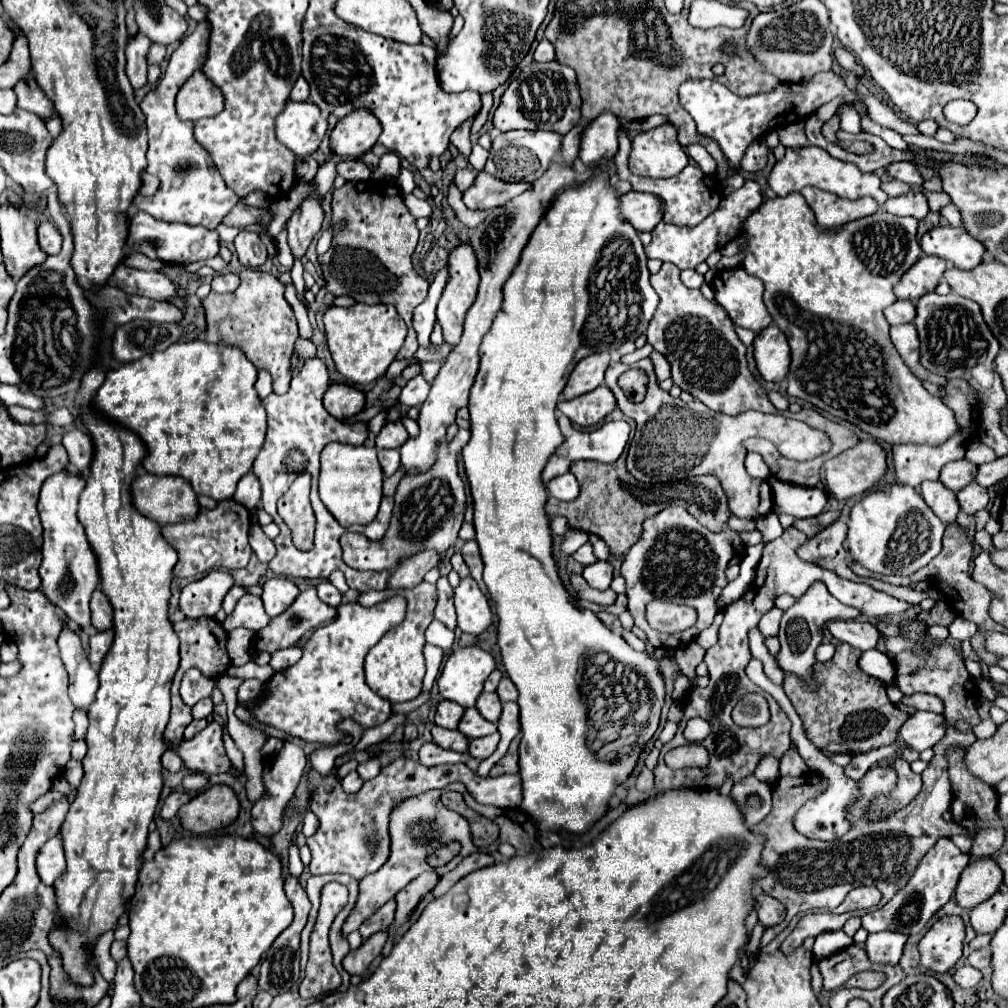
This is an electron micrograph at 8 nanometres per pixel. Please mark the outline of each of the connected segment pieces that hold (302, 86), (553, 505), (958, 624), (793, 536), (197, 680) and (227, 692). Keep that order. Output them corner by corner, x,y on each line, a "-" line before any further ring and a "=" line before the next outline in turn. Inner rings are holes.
300,75
298,81
296,81
296,85
294,85
294,89
292,89
292,93
290,93
290,99
294,99
294,101
306,101
308,97
310,97
308,83
306,83
306,79
=
622,455
614,463
598,463
598,461
576,461
570,471
576,475
580,483
580,495
570,503
560,503
556,499
548,499
546,513
550,517
562,515
568,519
572,529
594,533
610,549
610,555
622,557
632,543
638,541
642,533
642,521
656,515
660,509
668,505
684,507
698,523
712,531
720,531
726,527
732,511
728,509
726,495
722,491
722,483
714,475
690,477
678,483
656,483
646,485
630,475
626,469
626,455
=
956,617
954,623
950,625
950,637
952,639
964,641
964,639
970,639
974,633
976,633
976,625
966,621
966,619
962,619
962,617
=
790,527
778,539
766,543
754,583
738,601
734,601
726,607
726,615
724,615
724,621
722,621
720,631
718,631
718,643
706,651
704,663
708,665
708,675
710,675
708,687
706,689
692,689
686,695
682,721
692,719
692,717
702,717
712,727
712,733
704,741
700,741
700,745
704,745
708,749
708,755
710,755
710,763
706,767
702,767
702,783
708,783
708,787
720,787
726,773
730,773
734,777
734,781
740,781
742,777
754,773
754,769
764,753
770,753
770,755
780,759
784,755
784,751
790,747
790,721
788,721
788,717
782,713
782,709
772,699
772,695
764,693
744,673
744,667
750,661
750,649
748,649
748,637
746,637
748,629
756,627
760,617
774,607
774,599
778,595
790,593
794,597
800,597
800,595
804,595
804,591
808,591
808,587
812,587
812,583
820,581
828,587
830,595
834,595
844,605
852,605
852,607
862,609
864,615
868,615
868,617
900,613
900,611
910,609
908,603
898,601
892,595
886,595
882,591
876,591
870,585
842,579
832,571
826,571
814,563
806,563
806,561
798,559
796,547
800,547
804,541
806,541
804,533
-
746,693
762,693
768,699
770,713
772,713
770,723
756,727
756,729
750,729
750,727
740,727
732,721
730,713
732,713
736,701
=
188,669
180,683
180,695
186,705
194,705
204,697
210,697
216,687
216,679
202,675
198,669
=
222,675
218,677
218,687
224,693
224,699
228,701
228,711
234,711
234,703
236,703
236,687
242,683
242,679
230,677
230,675

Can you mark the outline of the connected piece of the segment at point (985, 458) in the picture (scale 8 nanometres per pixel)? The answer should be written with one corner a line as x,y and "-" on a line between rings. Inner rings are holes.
976,439
976,441
972,441
972,443
968,445
966,459
968,459
968,461
972,461
974,465
979,466
984,465
984,463
994,461
994,459
996,459
996,453
994,453
988,445
984,445
980,439

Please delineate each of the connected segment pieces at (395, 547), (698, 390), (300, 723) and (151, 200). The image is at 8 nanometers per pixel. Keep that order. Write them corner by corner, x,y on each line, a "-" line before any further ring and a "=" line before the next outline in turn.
460,429
452,441
440,443
438,461
428,473
404,477
400,481
394,497
392,523
380,543
372,543
358,533
342,535
344,561
350,567
360,571
394,569
402,557
410,557
416,551
424,549
436,549
438,553
446,553
446,549
458,541
458,529
462,525
466,509
466,491
458,475
458,453
468,443
468,439
470,431
=
664,263
662,269
650,277
650,283
660,297
660,303
646,335
648,343
670,361
674,383
720,413
744,413
750,409
778,413
766,397
766,389
762,389
748,371
746,347
734,333
724,307
706,301
700,291
684,287
680,271
672,263
=
392,597
378,605
364,607
360,603
340,605
338,619
332,625
318,627
306,645
302,647
302,659
276,673
266,683
266,699
250,707
258,721
286,731
294,737
320,743
336,743
344,735
336,729
336,723
352,717
356,723
374,727
384,723
390,715
390,701
378,697
364,681
364,657
378,637
384,637
392,627
404,619
404,597
=
200,21
196,31
192,35
188,35
180,43
180,47
172,53
164,77
154,85
154,89
150,89
146,93
146,97
140,103
140,109
146,115
146,127
148,127
148,165
146,165
146,171
160,179
160,187
152,197
136,197
134,207
138,211
150,213
152,217
156,217
160,221
188,223
188,225
202,225
202,227
208,227
208,229
216,229
218,223
222,221
222,217
236,203
240,203
240,197
234,191
228,189
224,179
220,179
220,171
216,171
216,163
212,163
212,157
208,155
208,151
204,151
204,147
200,147
200,143
194,137
194,125
190,121
180,121
176,111
174,111
174,99
176,99
178,89
188,81
188,77
196,69
202,69
202,65
204,65
204,55
208,51
208,35
210,35
208,21

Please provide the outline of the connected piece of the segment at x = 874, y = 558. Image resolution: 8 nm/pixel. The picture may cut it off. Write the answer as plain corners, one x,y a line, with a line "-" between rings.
892,483
868,493
852,507
846,539
850,557
862,567
882,575
912,575
942,551
944,529
946,525
940,523
914,487

